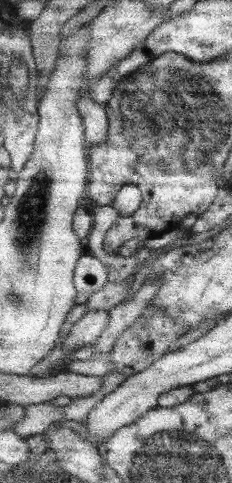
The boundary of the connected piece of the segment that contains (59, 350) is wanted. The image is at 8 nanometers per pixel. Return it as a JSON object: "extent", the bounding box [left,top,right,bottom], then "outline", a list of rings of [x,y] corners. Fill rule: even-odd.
{"extent":[30,310,110,377],"outline":[[[90,310],[70,329],[67,338],[59,342],[56,349],[32,370],[30,376],[46,377],[48,371],[54,370],[58,361],[67,362],[67,358],[77,349],[92,345],[108,329],[110,312],[108,310]]]}

